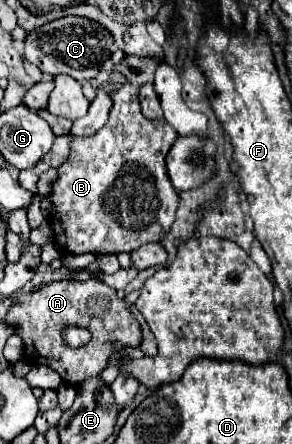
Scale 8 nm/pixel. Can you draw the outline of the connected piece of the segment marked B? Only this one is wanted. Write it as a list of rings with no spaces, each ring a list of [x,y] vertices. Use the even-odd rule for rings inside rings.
[[[125,82],[119,90],[115,90],[115,88],[109,86],[109,84],[103,84],[101,88],[103,88],[103,90],[111,96],[111,100],[113,100],[113,106],[111,106],[107,124],[105,124],[95,136],[83,138],[83,140],[79,138],[77,142],[73,142],[71,154],[69,154],[67,162],[57,168],[57,180],[51,184],[51,192],[47,194],[47,200],[49,200],[51,206],[53,206],[53,212],[51,212],[51,214],[53,214],[53,218],[57,220],[57,222],[53,224],[53,240],[55,240],[55,244],[57,244],[63,252],[69,252],[69,254],[87,254],[87,252],[91,252],[91,254],[95,254],[95,256],[101,256],[101,254],[119,254],[119,252],[131,252],[131,250],[135,250],[135,248],[139,248],[139,246],[145,246],[145,244],[149,244],[149,242],[159,242],[161,236],[169,232],[169,228],[171,228],[171,224],[173,224],[173,220],[175,220],[175,210],[177,210],[177,202],[179,202],[179,196],[177,196],[177,192],[175,192],[175,188],[173,188],[173,184],[171,184],[171,180],[169,180],[169,176],[167,176],[167,168],[165,168],[165,156],[167,156],[169,148],[173,146],[173,142],[175,142],[175,138],[177,138],[175,128],[169,126],[165,120],[147,120],[147,118],[141,114],[139,98],[137,98],[137,92],[139,92],[137,86]]]

